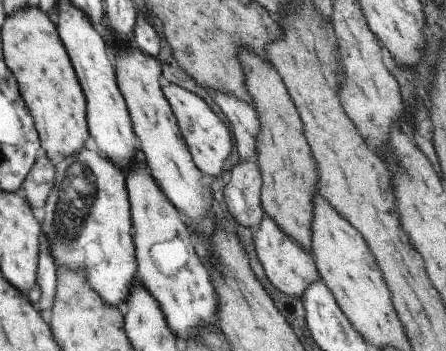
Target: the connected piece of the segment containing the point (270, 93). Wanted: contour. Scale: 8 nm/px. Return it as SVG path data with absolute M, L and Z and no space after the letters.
M239 48L237 56L247 78L245 80L247 92L253 98L256 114L261 122L261 128L255 140L255 148L257 148L255 161L262 174L261 208L264 214L271 216L277 222L277 226L289 238L293 238L307 254L312 255L311 224L313 224L313 198L317 194L317 188L315 188L317 172L313 164L315 158L311 156L311 150L303 136L303 124L275 68L247 48Z

